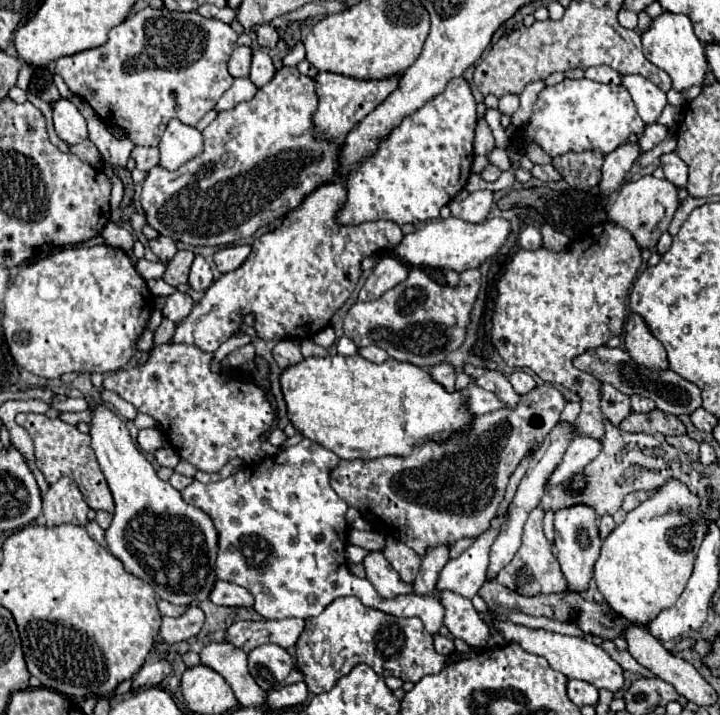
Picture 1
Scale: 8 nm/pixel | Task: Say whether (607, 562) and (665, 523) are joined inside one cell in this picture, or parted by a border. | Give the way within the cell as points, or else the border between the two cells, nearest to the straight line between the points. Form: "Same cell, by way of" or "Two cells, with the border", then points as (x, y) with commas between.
Same cell, by way of (635, 540)

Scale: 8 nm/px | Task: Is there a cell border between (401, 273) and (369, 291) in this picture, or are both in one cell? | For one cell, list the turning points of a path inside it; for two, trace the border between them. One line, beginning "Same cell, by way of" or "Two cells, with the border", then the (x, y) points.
Same cell, by way of (386, 280)

